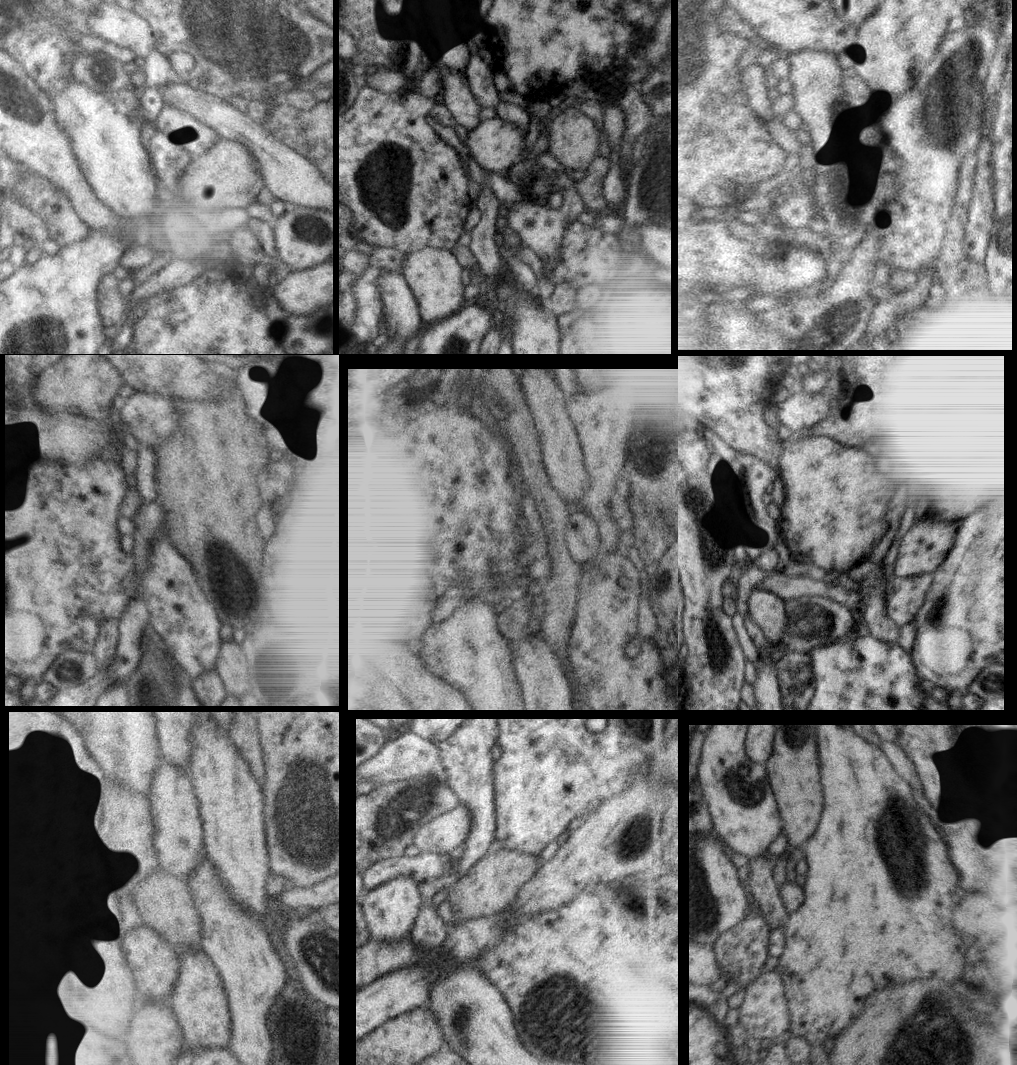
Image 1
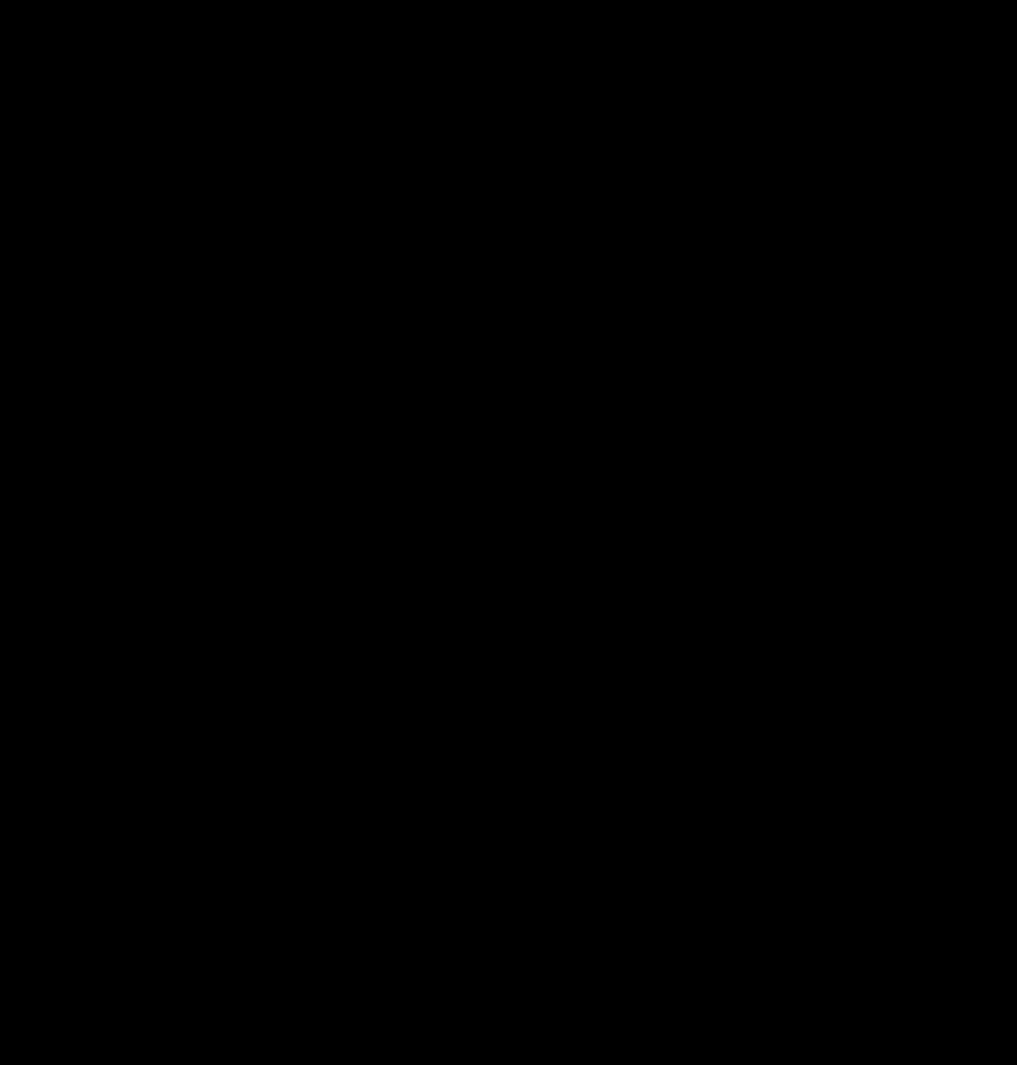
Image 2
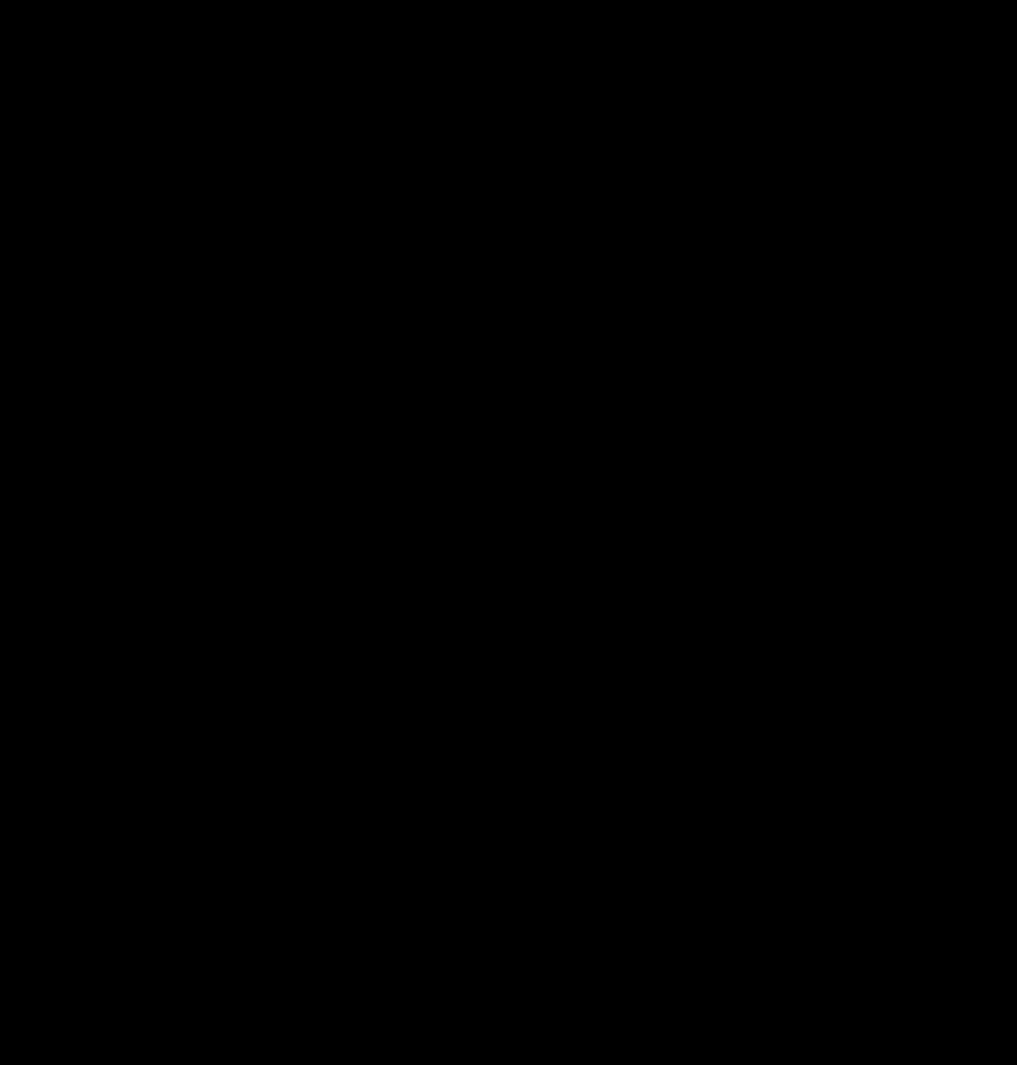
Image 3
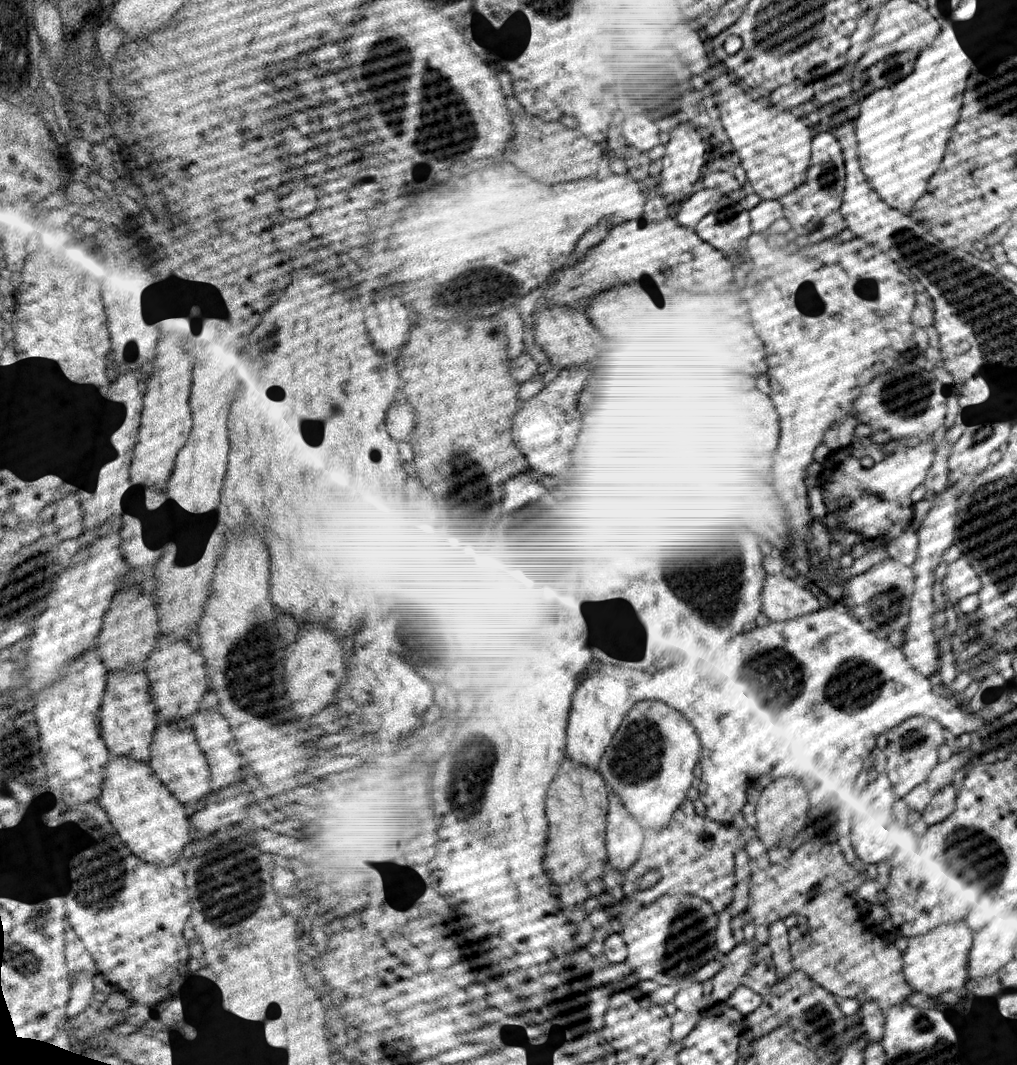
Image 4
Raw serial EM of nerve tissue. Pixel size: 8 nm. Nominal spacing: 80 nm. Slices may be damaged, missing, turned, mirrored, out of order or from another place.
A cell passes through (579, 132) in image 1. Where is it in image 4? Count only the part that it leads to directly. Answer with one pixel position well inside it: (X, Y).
(782, 811)

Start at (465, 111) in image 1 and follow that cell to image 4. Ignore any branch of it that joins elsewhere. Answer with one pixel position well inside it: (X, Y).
(912, 752)

